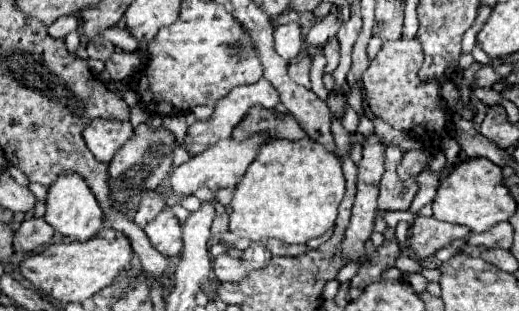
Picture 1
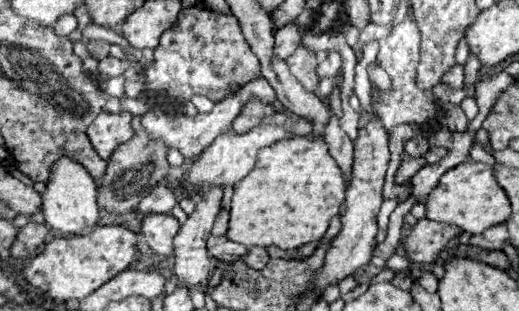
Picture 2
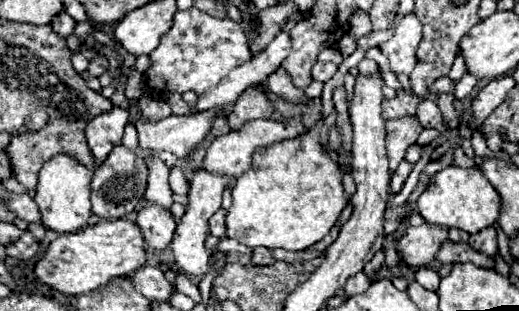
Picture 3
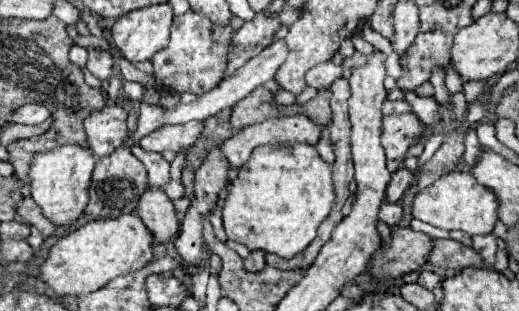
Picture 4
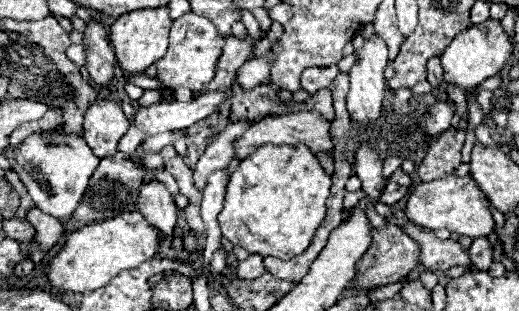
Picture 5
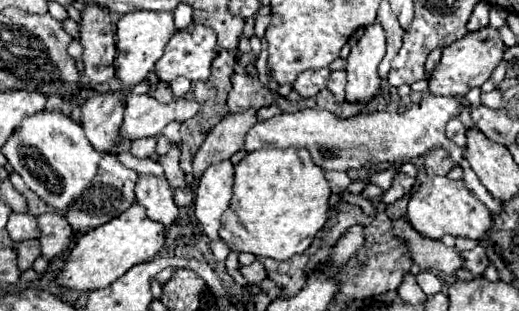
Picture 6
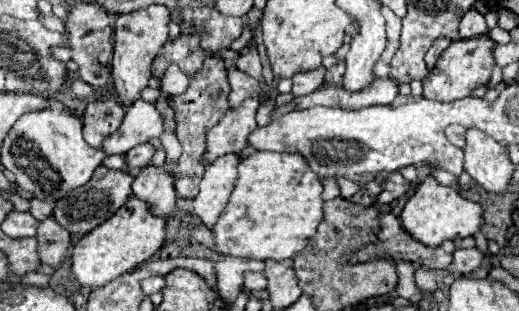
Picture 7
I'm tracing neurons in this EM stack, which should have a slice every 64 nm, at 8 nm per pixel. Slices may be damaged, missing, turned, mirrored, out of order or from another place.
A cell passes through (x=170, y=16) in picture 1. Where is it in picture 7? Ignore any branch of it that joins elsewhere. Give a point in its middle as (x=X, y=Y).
(x=138, y=36)

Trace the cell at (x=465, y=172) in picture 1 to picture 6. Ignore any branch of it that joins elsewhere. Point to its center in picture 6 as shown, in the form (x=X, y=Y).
(x=439, y=207)

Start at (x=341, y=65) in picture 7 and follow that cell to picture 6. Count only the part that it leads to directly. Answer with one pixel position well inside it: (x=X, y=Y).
(x=337, y=82)

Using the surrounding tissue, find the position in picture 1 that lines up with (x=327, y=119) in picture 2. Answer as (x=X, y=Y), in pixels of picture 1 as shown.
(x=325, y=117)

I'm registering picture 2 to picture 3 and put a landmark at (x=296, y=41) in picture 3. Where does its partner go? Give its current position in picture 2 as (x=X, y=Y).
(x=298, y=40)

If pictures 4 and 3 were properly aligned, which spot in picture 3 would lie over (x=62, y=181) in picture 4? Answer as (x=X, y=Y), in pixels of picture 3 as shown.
(x=60, y=185)

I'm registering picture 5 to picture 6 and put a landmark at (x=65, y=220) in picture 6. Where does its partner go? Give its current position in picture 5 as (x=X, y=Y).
(x=61, y=220)

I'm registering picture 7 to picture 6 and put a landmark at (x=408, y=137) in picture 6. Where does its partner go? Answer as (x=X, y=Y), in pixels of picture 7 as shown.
(x=408, y=139)

